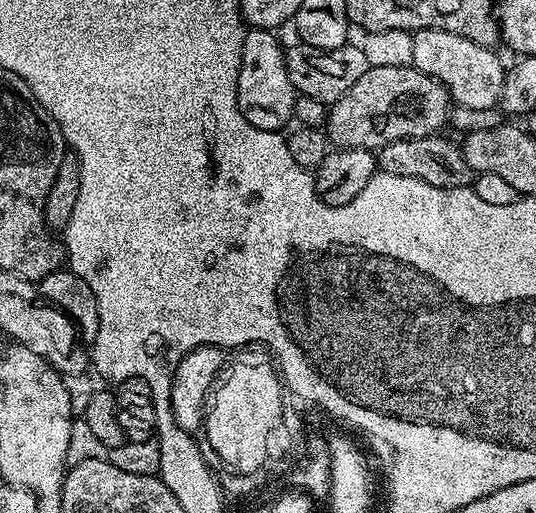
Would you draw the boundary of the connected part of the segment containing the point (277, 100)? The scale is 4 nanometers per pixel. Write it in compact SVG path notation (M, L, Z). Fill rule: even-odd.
M251 27L244 34L243 48L241 49L241 69L237 73L237 105L241 109L245 121L249 121L249 125L262 131L282 132L283 126L287 122L290 124L295 118L297 92L293 81L289 81L284 44L279 44L279 39L275 35L278 34L274 30L265 27Z

